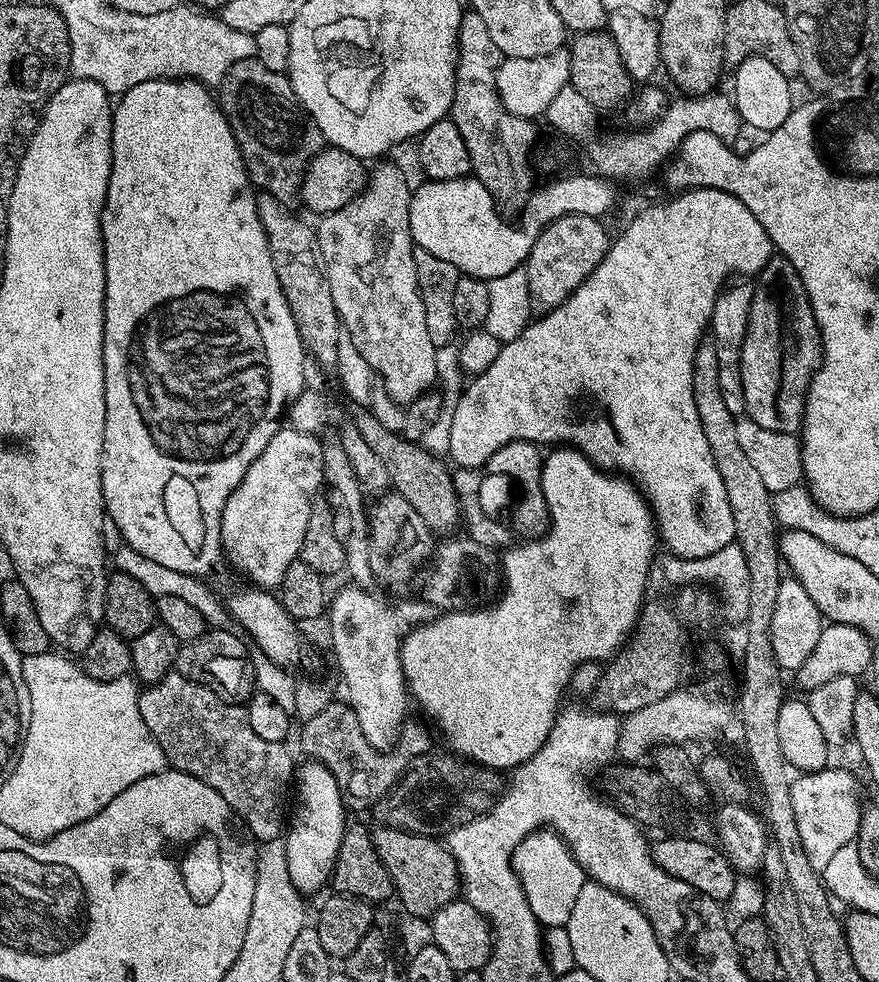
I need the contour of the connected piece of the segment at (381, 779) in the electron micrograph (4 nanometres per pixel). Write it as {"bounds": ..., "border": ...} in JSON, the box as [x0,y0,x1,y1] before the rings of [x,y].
{"bounds":[300,702,432,808],"border":[[[329,702],[322,714],[314,714],[314,718],[303,721],[301,728],[304,728],[300,732],[300,744],[306,754],[304,756],[324,764],[330,774],[334,774],[340,791],[360,808],[367,804],[368,807],[375,806],[400,779],[410,761],[423,757],[432,744],[422,725],[408,722],[400,729],[400,738],[395,748],[384,751],[370,746],[370,742],[366,742],[366,734],[362,734],[362,726],[358,726],[354,710],[347,702]]]}

